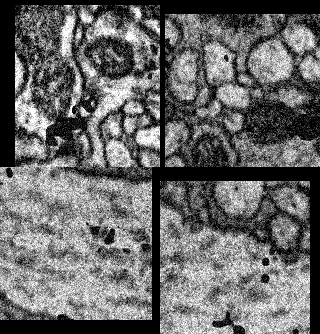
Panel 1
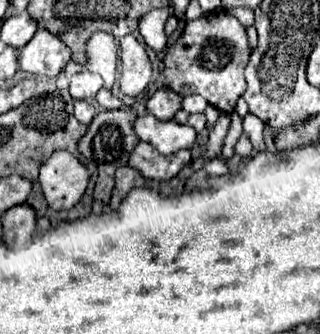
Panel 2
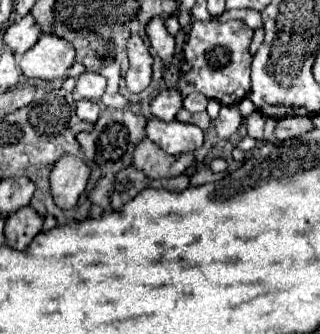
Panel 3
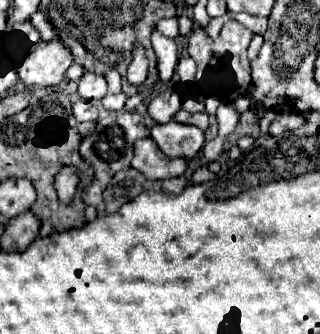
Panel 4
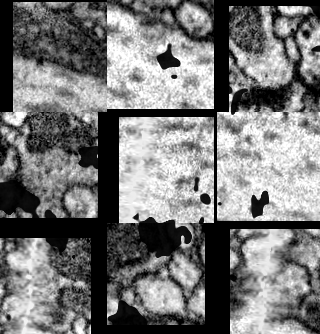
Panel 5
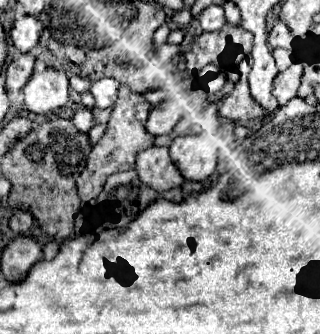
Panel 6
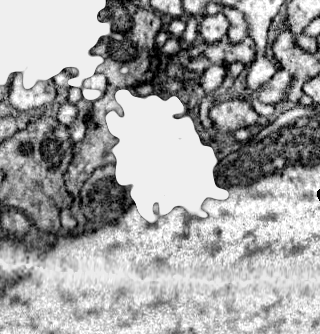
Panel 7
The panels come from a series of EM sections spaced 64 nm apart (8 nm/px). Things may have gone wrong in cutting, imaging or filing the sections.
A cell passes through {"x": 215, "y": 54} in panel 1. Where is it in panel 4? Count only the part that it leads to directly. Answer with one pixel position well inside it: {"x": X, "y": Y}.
{"x": 114, "y": 80}

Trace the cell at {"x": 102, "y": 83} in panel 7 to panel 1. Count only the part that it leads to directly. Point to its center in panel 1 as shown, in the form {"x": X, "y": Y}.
{"x": 233, "y": 97}

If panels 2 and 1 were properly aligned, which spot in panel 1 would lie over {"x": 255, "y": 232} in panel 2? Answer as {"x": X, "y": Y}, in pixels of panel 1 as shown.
{"x": 61, "y": 220}

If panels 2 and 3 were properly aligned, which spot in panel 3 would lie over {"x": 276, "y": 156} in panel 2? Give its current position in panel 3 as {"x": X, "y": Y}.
{"x": 281, "y": 153}

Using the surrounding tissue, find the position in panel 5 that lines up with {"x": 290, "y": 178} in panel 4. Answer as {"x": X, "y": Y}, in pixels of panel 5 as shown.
{"x": 42, "y": 60}

